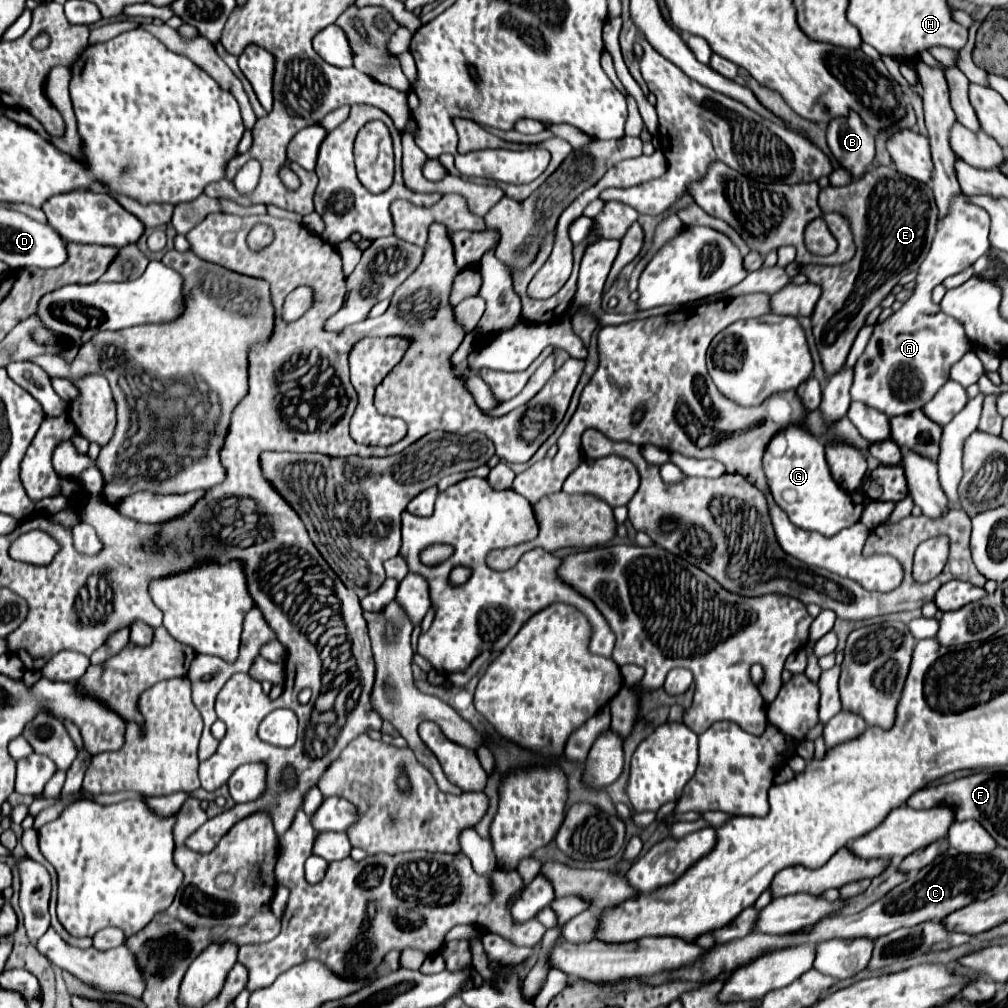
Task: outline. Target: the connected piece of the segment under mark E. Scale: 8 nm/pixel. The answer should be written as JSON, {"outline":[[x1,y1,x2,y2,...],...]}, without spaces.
{"outline":[[875,167,845,187,829,185,821,189,819,207,823,213,837,211,847,215,857,243,857,255,845,265,801,267,801,273,805,273,811,283,823,287,811,321,825,373,833,375,845,365,849,349,859,329,865,325,867,315,881,305,903,275,919,269,937,233,939,217,937,205,933,205,933,189,891,167]]}

